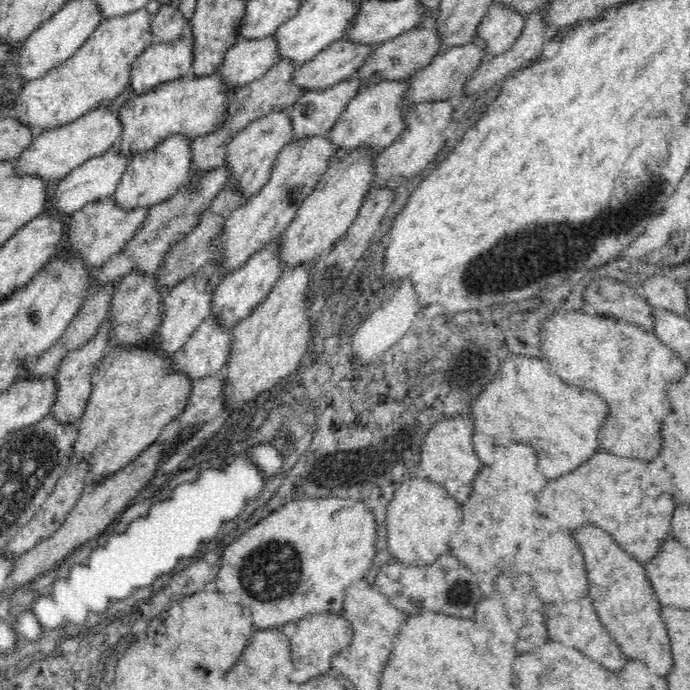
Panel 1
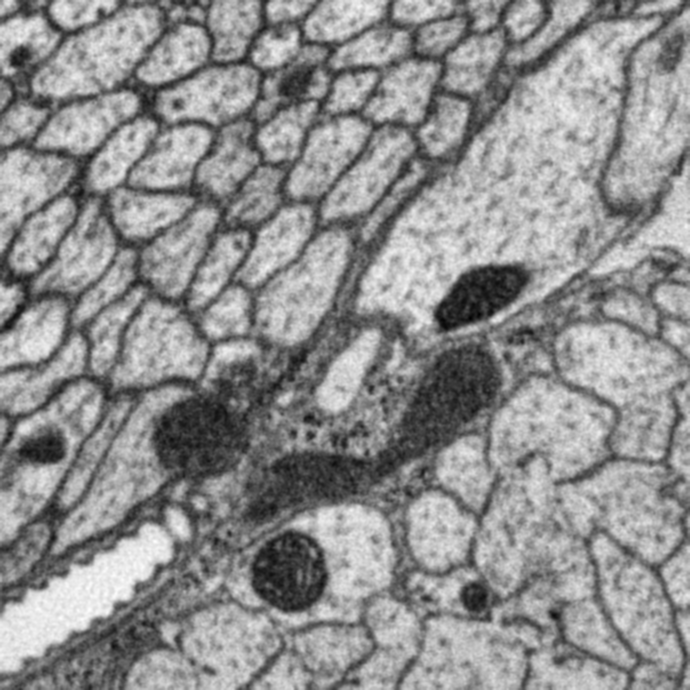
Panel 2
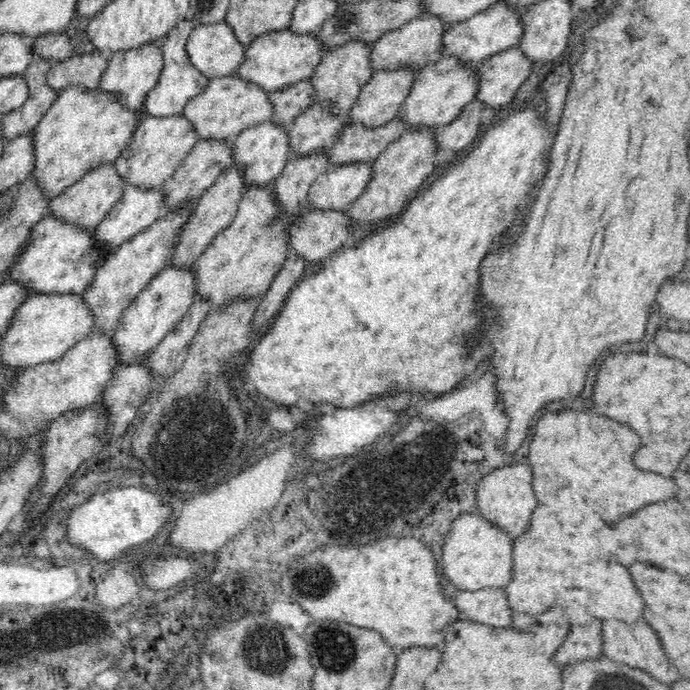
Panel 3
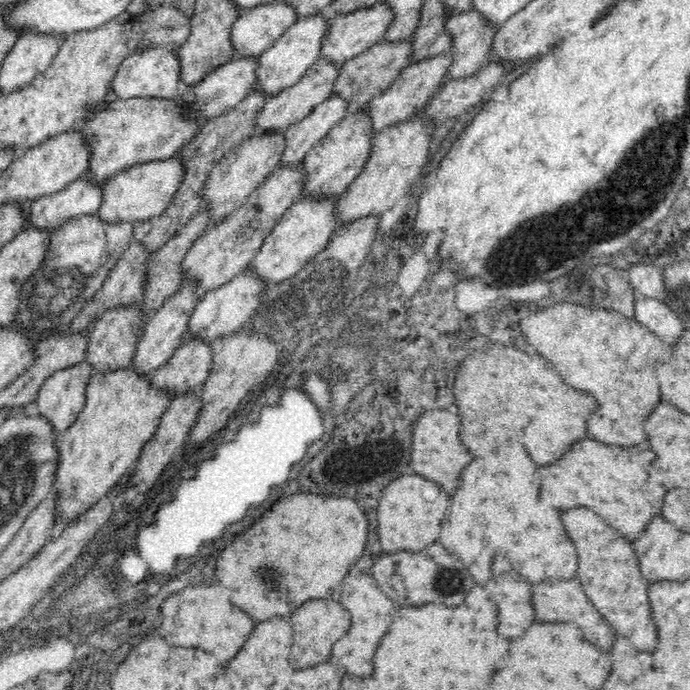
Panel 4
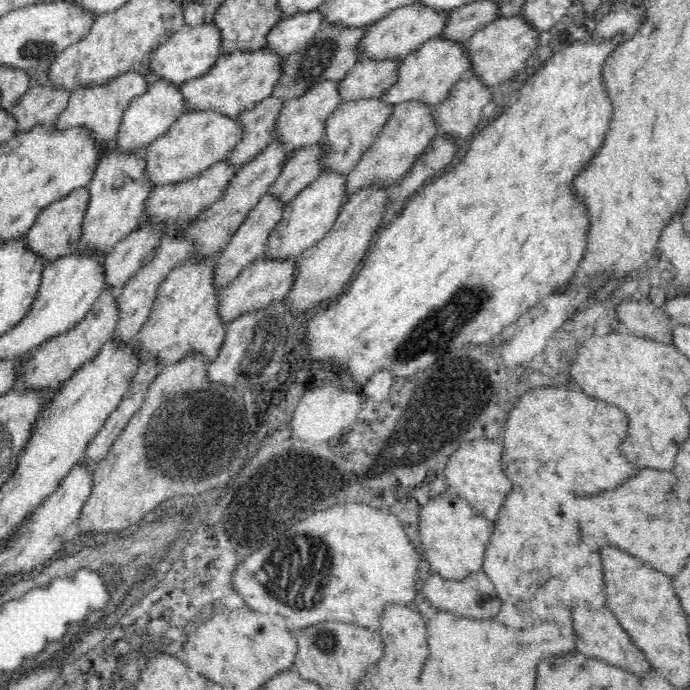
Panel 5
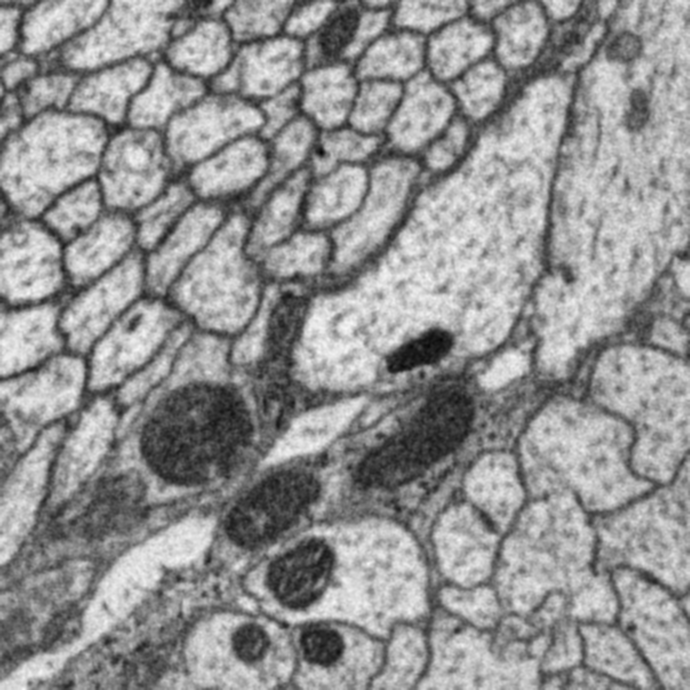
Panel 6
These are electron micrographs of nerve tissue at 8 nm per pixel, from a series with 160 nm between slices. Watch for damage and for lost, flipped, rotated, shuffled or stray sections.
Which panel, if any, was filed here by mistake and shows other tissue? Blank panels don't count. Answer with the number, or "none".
none

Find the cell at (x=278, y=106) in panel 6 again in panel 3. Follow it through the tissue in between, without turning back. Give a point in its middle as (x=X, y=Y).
(x=289, y=102)

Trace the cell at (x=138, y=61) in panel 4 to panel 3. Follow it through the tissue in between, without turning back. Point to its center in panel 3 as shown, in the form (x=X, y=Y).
(x=215, y=50)

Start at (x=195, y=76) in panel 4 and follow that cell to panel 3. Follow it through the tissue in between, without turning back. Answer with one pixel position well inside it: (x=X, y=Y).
(x=251, y=13)

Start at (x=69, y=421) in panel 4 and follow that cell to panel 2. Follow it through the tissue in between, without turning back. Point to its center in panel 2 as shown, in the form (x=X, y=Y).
(x=106, y=333)

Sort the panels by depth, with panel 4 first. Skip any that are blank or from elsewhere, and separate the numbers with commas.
4, 1, 2, 5, 6, 3

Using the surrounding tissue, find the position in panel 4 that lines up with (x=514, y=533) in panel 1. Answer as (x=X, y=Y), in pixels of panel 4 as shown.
(x=515, y=528)

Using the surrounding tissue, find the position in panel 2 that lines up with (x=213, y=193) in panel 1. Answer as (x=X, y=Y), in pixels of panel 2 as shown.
(x=216, y=190)

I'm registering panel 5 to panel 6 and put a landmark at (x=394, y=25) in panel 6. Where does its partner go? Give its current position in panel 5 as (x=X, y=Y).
(x=394, y=31)

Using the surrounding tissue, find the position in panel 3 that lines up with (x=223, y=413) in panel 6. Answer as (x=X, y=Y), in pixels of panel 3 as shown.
(x=216, y=418)

